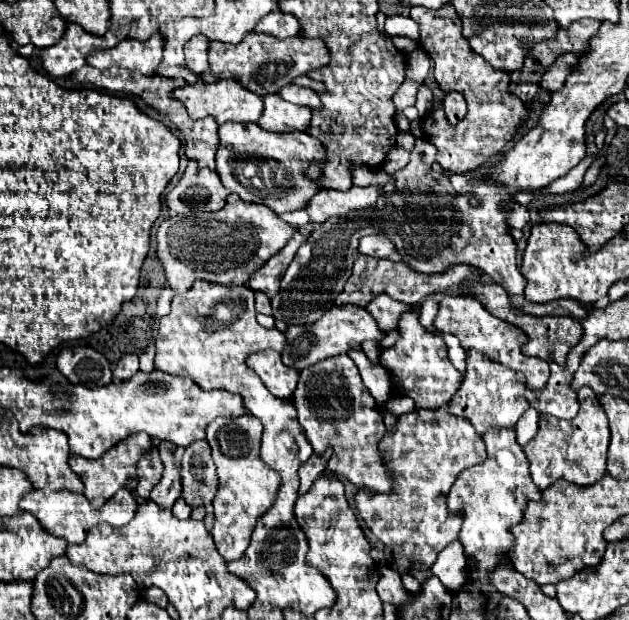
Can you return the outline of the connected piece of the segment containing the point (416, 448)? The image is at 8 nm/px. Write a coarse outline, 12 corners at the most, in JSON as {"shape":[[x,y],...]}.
{"shape":[[445,408],[379,440],[389,494],[355,506],[391,568],[427,570],[457,540],[445,498],[487,458]]}

